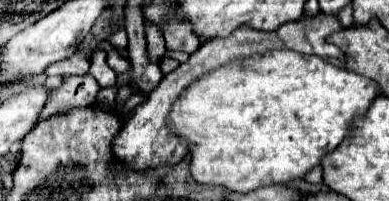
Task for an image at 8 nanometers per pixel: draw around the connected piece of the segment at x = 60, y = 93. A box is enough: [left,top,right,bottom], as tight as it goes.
[37,76,99,122]

